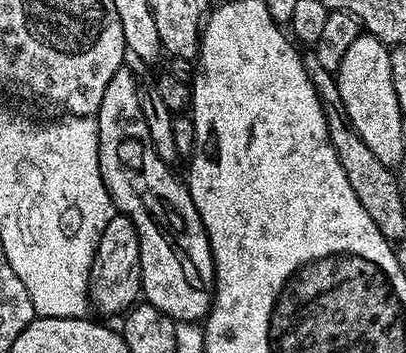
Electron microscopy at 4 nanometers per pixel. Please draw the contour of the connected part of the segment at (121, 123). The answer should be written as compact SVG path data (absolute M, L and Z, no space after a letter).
M124 66L113 74L113 82L105 86L101 106L97 113L99 121L99 165L101 178L111 195L116 209L130 218L140 240L140 266L143 275L142 295L146 303L157 306L166 316L178 321L206 321L215 295L215 263L211 243L205 234L201 214L193 206L186 183L175 177L175 168L166 164L157 154L149 138L149 126L145 126L145 114L141 114L140 85L135 85L135 76Z

